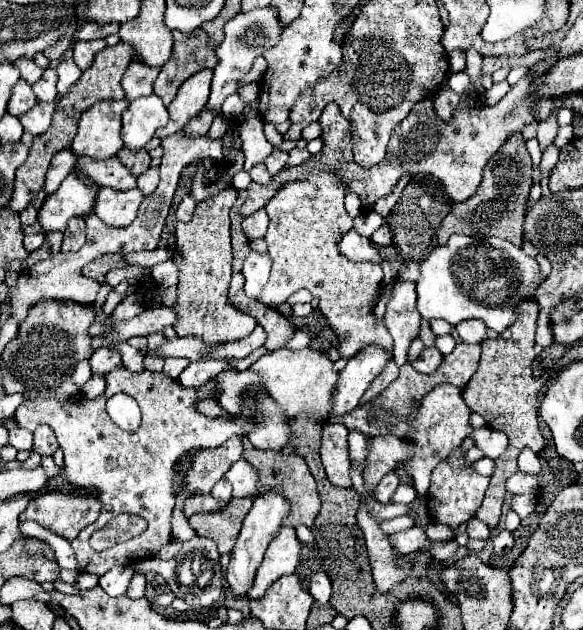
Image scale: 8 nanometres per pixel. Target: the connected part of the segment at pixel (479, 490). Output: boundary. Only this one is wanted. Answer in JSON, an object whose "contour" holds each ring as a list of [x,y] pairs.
{"contour":[[[458,451],[450,453],[450,457],[446,461],[438,463],[436,469],[432,471],[432,483],[430,483],[430,491],[428,491],[430,519],[442,521],[442,523],[450,525],[452,529],[458,529],[458,525],[466,523],[480,507],[484,493],[486,493],[486,483],[488,483],[488,477],[476,475],[470,467],[464,467],[464,457]]]}

